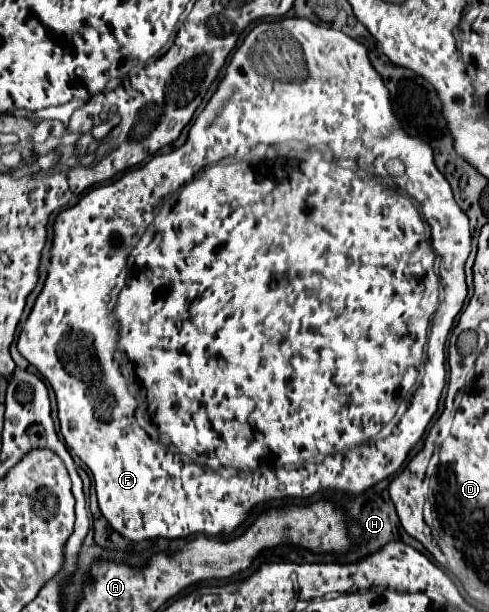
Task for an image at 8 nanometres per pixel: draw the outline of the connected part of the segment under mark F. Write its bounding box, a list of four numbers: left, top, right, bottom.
[17,17,471,541]

